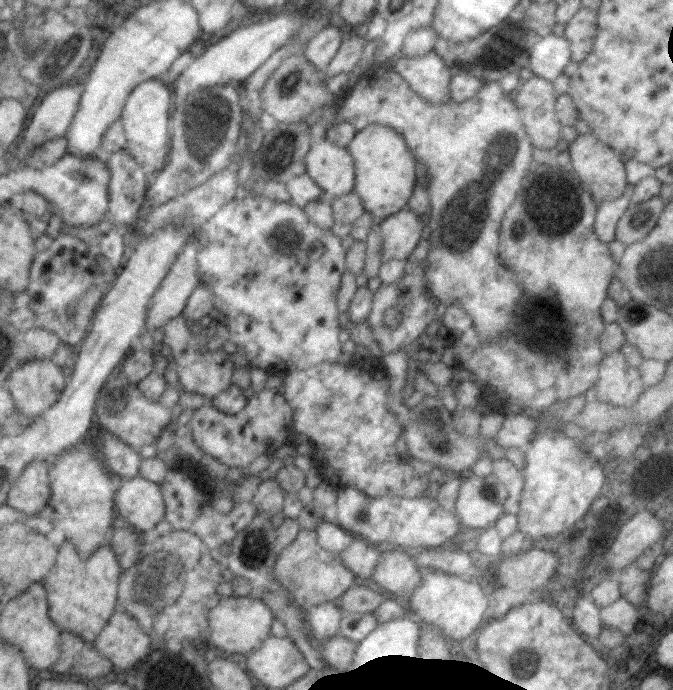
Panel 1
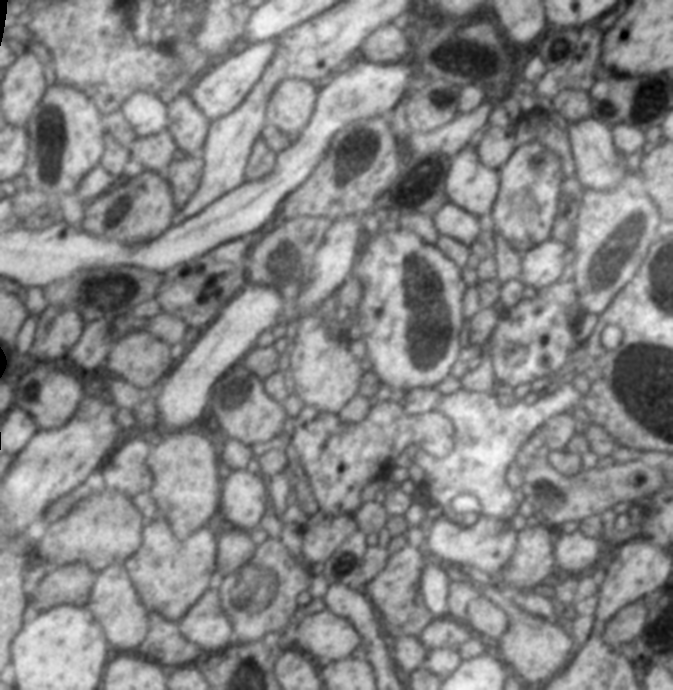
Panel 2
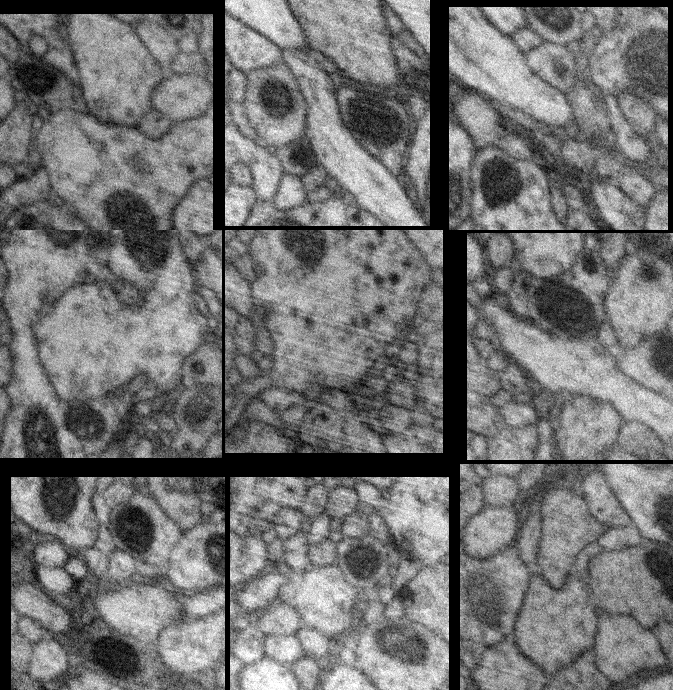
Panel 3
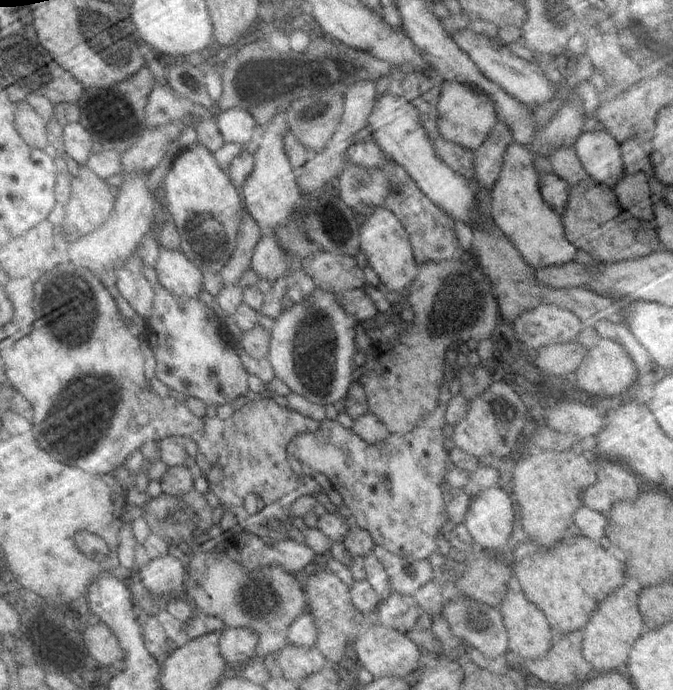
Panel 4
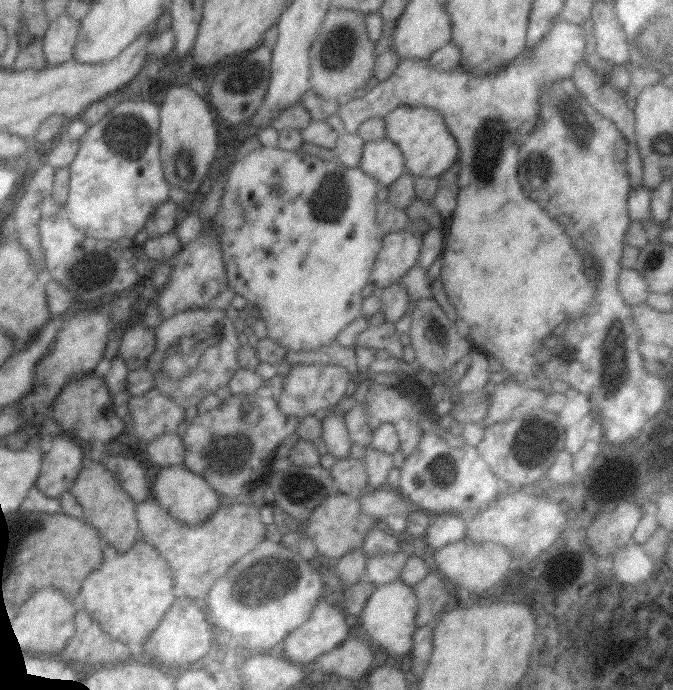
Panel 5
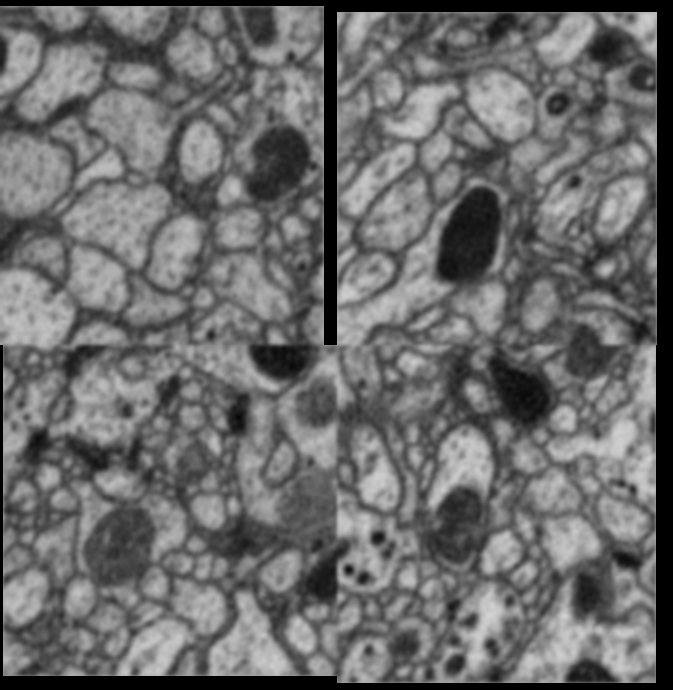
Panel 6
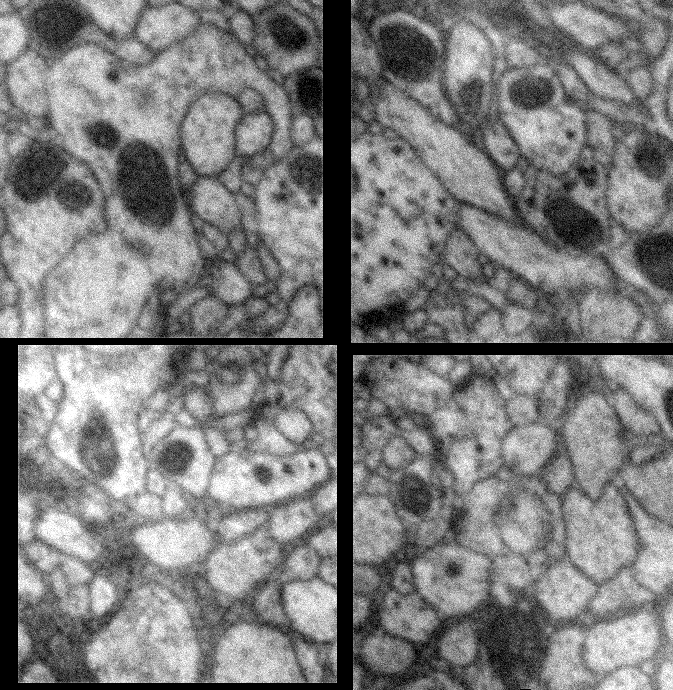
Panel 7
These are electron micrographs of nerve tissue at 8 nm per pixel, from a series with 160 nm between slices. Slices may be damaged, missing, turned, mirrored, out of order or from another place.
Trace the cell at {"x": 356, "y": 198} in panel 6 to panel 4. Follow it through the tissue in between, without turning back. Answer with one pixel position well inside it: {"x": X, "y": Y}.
{"x": 601, "y": 154}

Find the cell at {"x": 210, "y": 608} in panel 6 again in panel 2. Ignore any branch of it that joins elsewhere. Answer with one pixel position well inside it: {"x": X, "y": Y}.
{"x": 533, "y": 647}

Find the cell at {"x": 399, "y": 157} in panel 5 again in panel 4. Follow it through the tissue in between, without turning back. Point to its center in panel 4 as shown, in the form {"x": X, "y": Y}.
{"x": 270, "y": 196}

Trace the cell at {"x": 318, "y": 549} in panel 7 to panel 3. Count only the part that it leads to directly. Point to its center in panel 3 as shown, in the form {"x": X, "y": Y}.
{"x": 283, "y": 620}

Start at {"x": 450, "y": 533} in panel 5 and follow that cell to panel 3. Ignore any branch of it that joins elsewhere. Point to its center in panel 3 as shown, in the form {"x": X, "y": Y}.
{"x": 213, "y": 600}

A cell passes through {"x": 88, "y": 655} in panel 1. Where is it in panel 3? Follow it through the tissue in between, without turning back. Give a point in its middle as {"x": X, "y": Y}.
{"x": 581, "y": 679}

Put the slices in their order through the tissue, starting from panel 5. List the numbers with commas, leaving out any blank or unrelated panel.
5, 3, 7, 1, 2, 4, 6

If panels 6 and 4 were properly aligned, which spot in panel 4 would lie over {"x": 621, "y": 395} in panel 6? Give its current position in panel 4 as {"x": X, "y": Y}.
{"x": 13, "y": 121}

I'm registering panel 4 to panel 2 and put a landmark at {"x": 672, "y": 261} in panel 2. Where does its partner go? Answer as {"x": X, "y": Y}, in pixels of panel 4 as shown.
{"x": 77, "y": 281}

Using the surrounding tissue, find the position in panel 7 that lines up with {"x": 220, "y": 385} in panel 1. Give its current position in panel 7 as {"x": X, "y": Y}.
{"x": 422, "y": 323}

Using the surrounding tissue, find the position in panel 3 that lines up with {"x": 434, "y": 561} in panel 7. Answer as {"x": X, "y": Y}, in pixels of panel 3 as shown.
{"x": 375, "y": 636}

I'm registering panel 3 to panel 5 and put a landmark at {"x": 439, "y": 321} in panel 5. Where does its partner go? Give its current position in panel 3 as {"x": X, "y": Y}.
{"x": 211, "y": 380}

